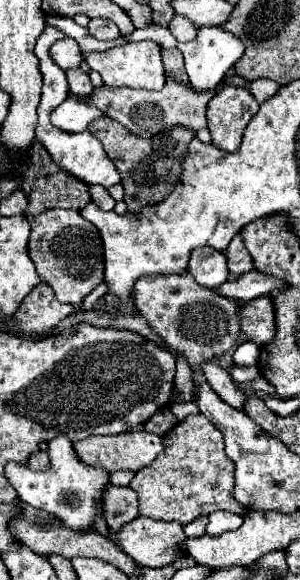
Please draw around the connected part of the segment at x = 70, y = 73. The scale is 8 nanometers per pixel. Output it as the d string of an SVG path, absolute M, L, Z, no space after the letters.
M81 68L67 70L67 80L69 80L69 90L71 90L71 94L75 94L75 96L79 96L79 98L89 96L91 90L93 90L93 84L89 82L89 76L87 76Z

